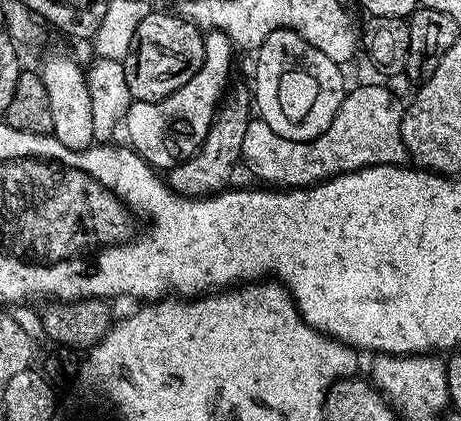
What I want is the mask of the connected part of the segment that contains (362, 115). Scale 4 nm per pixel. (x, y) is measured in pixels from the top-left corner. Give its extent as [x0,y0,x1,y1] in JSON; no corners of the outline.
[242,82,409,188]

